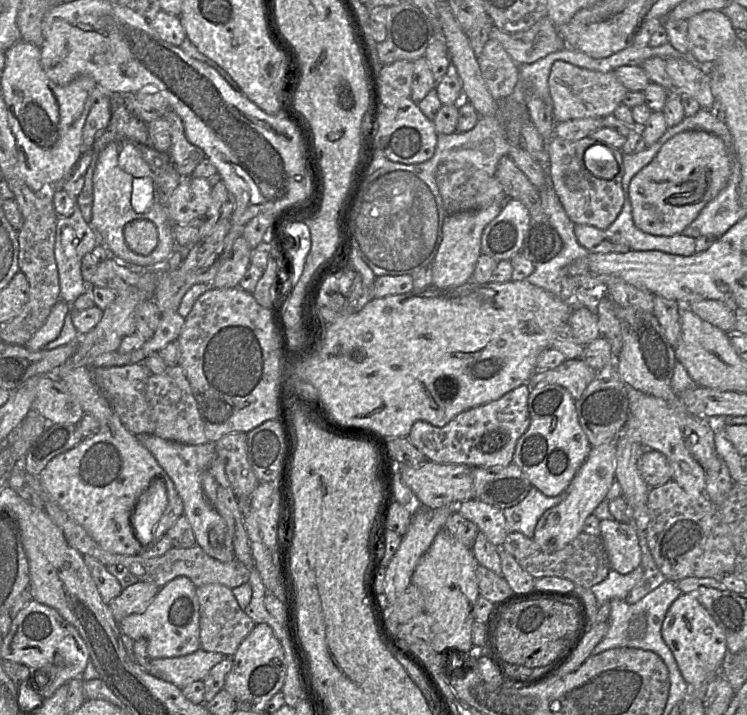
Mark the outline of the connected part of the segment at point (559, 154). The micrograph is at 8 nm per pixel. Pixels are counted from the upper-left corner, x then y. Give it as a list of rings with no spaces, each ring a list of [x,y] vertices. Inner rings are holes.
[[[553,136],[546,142],[550,165],[551,184],[567,214],[574,224],[589,225],[606,230],[618,217],[624,204],[622,177],[624,174],[621,149],[611,148],[619,165],[617,175],[610,180],[594,177],[584,166],[583,155],[587,148],[597,144],[595,139],[586,137],[569,141]]]

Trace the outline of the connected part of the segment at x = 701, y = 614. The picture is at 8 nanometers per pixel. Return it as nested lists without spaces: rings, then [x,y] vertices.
[[[682,594],[671,604],[661,627],[661,635],[689,688],[698,687],[719,673],[727,652],[725,634],[695,595]]]

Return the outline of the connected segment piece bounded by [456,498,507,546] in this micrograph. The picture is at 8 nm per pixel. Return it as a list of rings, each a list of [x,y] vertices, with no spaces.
[[[478,499],[463,501],[456,510],[466,519],[477,525],[487,539],[501,546],[507,536],[506,519],[503,510]]]

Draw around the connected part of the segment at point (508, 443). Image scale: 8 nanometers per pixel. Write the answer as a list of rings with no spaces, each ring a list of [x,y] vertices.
[[[524,383],[497,400],[459,413],[442,427],[418,420],[407,438],[432,462],[487,468],[507,466],[512,463],[517,440],[530,424],[527,406],[530,390],[530,384]]]

